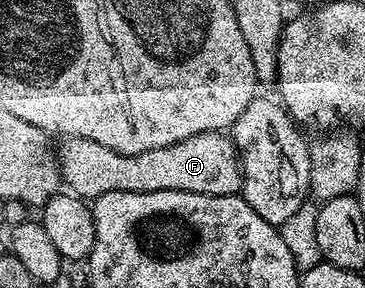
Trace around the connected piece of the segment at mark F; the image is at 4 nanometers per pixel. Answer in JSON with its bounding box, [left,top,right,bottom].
[58,131,244,201]

